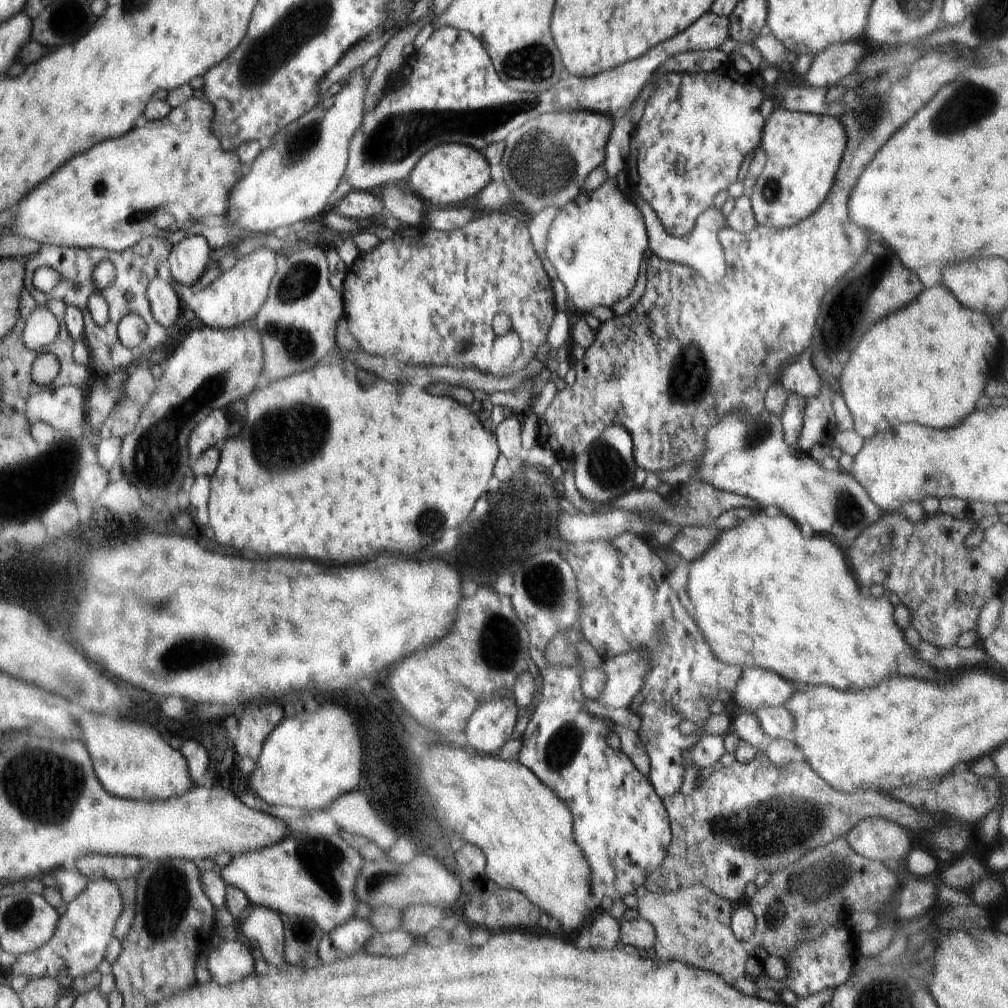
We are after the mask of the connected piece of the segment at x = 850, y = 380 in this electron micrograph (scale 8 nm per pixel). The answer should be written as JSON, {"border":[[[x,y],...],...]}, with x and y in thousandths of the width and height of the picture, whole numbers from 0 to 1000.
{"border":[[[925,284],[925,286],[917,286],[911,294],[903,300],[903,304],[887,310],[885,313],[869,319],[863,323],[863,327],[855,333],[855,337],[849,341],[849,345],[845,347],[843,355],[841,355],[841,361],[837,363],[835,367],[835,375],[833,375],[833,383],[835,383],[834,392],[836,393],[845,415],[847,415],[847,427],[849,431],[852,431],[857,438],[859,436],[867,435],[867,432],[875,430],[883,425],[887,425],[891,421],[907,419],[911,421],[917,421],[917,423],[927,423],[927,425],[940,425],[940,423],[948,423],[952,421],[952,417],[956,413],[960,413],[966,405],[966,399],[970,397],[970,393],[976,392],[974,387],[977,387],[977,379],[979,373],[976,373],[976,355],[980,357],[982,353],[988,353],[988,345],[992,343],[990,341],[990,331],[984,329],[984,323],[982,319],[978,317],[978,313],[974,313],[972,310],[966,310],[966,308],[960,308],[956,306],[956,303],[953,300],[950,300],[950,297],[946,298],[947,294],[938,288],[937,284]]]}

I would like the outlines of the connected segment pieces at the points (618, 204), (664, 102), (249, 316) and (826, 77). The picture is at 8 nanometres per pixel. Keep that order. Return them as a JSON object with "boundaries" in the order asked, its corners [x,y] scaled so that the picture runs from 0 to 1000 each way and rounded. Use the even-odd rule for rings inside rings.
{"boundaries":[[[[605,175],[593,188],[576,190],[569,198],[557,204],[542,236],[542,254],[574,312],[583,312],[587,304],[606,305],[619,298],[631,283],[643,245],[643,230],[637,211],[626,195],[613,188],[609,175]]],[[[723,60],[718,61],[712,67],[706,68],[704,71],[691,71],[691,72],[678,72],[678,71],[662,71],[661,73],[652,74],[650,82],[643,84],[641,91],[642,100],[639,107],[635,110],[637,115],[633,118],[633,125],[629,127],[626,134],[626,151],[631,150],[631,169],[633,169],[633,179],[629,184],[629,190],[636,193],[651,211],[651,214],[658,222],[659,228],[665,233],[669,233],[671,236],[679,236],[683,234],[688,228],[690,224],[691,216],[706,203],[706,198],[710,192],[716,188],[720,188],[724,184],[730,181],[732,177],[732,169],[734,164],[738,161],[740,155],[754,146],[754,140],[756,139],[756,130],[758,129],[759,119],[754,113],[754,105],[756,101],[761,98],[762,92],[759,82],[750,81],[749,72],[735,73],[730,68],[730,65]]],[[[256,244],[252,250],[235,257],[228,268],[220,269],[220,272],[214,274],[204,286],[197,286],[191,290],[188,290],[188,286],[183,286],[183,292],[177,290],[176,293],[179,299],[185,300],[187,307],[192,309],[197,321],[206,325],[232,327],[252,320],[254,311],[266,296],[272,272],[274,272],[274,251],[270,247]]],[[[850,41],[824,44],[810,53],[798,74],[800,83],[808,87],[829,86],[841,73],[849,71],[861,51]]]]}

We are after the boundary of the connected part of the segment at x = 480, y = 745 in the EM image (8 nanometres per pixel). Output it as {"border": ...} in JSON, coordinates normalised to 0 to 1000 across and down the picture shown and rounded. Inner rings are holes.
{"border":[[[498,687],[480,695],[470,704],[464,720],[459,724],[464,742],[480,750],[493,750],[508,730],[514,703],[508,688]]]}

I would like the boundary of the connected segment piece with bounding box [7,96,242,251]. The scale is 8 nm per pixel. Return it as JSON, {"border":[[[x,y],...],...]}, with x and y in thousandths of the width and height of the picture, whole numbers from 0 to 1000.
{"border":[[[190,95],[181,105],[169,108],[165,117],[153,121],[142,120],[133,126],[133,129],[128,129],[127,133],[123,133],[121,137],[111,137],[109,141],[101,141],[101,145],[93,145],[93,149],[87,149],[85,153],[77,153],[77,157],[73,157],[73,161],[69,161],[69,165],[62,165],[62,169],[58,169],[58,173],[54,173],[54,177],[46,177],[46,181],[42,181],[42,185],[38,185],[38,188],[34,188],[34,192],[30,192],[30,196],[26,196],[26,200],[22,200],[22,204],[16,204],[14,223],[11,227],[7,227],[7,231],[15,231],[20,235],[24,234],[24,236],[40,240],[40,242],[54,242],[76,247],[107,246],[109,249],[120,249],[131,248],[137,240],[143,239],[144,236],[167,234],[175,228],[187,224],[185,222],[188,218],[195,218],[191,221],[191,225],[196,227],[199,225],[197,218],[204,213],[224,215],[227,210],[228,190],[234,185],[234,181],[240,177],[238,171],[240,161],[232,150],[223,149],[219,145],[218,139],[210,131],[212,110],[213,106],[208,104],[206,99],[198,99],[198,97]]]}

